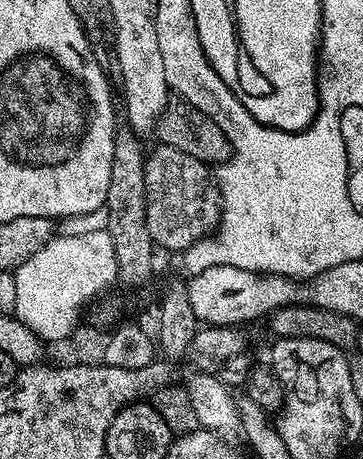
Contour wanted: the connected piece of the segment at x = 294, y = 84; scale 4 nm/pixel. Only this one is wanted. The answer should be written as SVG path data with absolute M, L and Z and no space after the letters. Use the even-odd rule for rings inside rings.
M291 32L281 34L279 51L281 54L277 58L277 70L269 70L269 80L277 88L277 92L273 92L273 98L251 98L251 94L265 92L265 86L267 86L265 80L253 68L255 66L255 43L251 46L251 62L245 62L245 58L243 58L243 62L237 66L237 76L241 76L241 84L245 84L245 88L237 88L232 93L235 98L239 98L239 102L245 107L248 115L254 116L261 124L269 125L270 129L278 132L303 132L317 118L319 107L317 103L317 69L319 62L314 51L302 50L296 44Z

